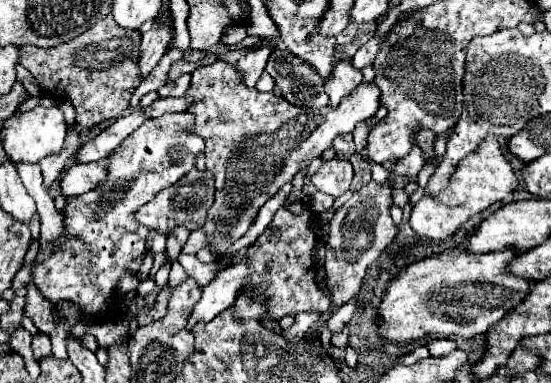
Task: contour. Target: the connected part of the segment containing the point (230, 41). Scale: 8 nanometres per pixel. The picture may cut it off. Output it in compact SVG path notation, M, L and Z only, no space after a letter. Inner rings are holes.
M239 25L239 27L231 27L231 29L223 35L221 41L227 43L227 45L237 45L237 43L241 43L245 37L247 37L247 31L245 31L243 25Z

